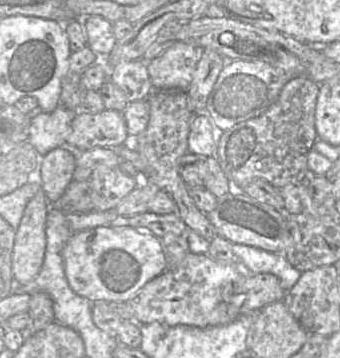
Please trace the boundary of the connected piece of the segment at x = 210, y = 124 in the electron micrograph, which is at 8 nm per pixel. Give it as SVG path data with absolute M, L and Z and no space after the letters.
M227 60L208 96L205 114L194 114L193 116L188 138L188 152L215 157L218 132L221 134L238 123L264 114L277 100L283 86L294 77L297 76L288 75L284 70L262 61Z

